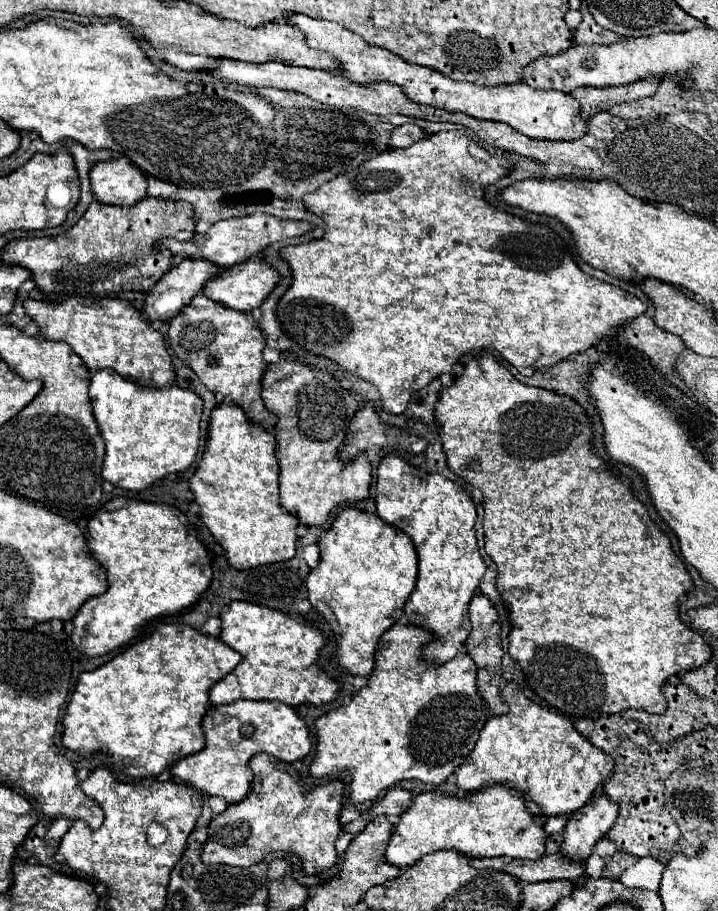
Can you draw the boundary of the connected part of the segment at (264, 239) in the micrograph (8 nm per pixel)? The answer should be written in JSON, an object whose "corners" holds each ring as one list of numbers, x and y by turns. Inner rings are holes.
{"corners":[[255,213,255,215,247,215,247,217,233,217,233,219,225,219,225,221,217,221,209,227,209,231,205,233,195,233,195,237,191,241,179,243,173,239,165,239,161,243,157,243,159,247,167,247,173,255,177,257,191,257,191,259,207,259,211,263,215,263,217,267,231,267,235,263,241,263,253,255,257,255,263,247,287,239,287,237,297,237,303,235,311,229,311,223,307,221,285,221,285,219,277,219,273,215,265,215,265,213]]}

